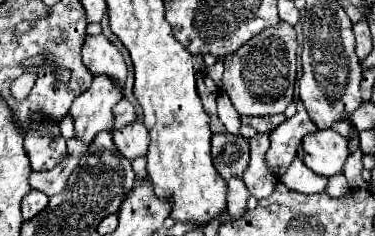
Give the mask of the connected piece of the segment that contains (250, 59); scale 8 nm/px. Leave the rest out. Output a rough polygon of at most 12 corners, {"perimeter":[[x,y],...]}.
{"perimeter":[[287,23],[225,57],[223,89],[239,115],[293,101],[297,37]]}

